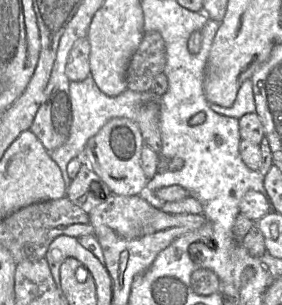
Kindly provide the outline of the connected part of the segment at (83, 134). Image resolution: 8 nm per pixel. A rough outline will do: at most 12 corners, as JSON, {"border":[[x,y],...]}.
{"border":[[91,75],[70,82],[69,137],[49,152],[66,191],[67,165],[113,118],[135,122],[152,91],[109,97]]}

